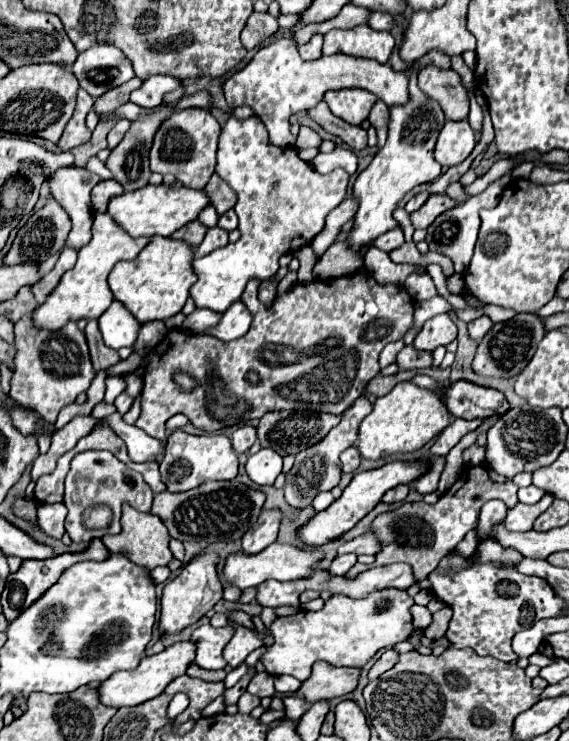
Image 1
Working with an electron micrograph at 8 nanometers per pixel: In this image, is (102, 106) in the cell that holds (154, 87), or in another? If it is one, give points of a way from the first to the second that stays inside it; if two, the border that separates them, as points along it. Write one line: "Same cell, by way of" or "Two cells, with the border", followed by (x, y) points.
Two cells, with the border (130, 101), (130, 95), (143, 85), (143, 81)

